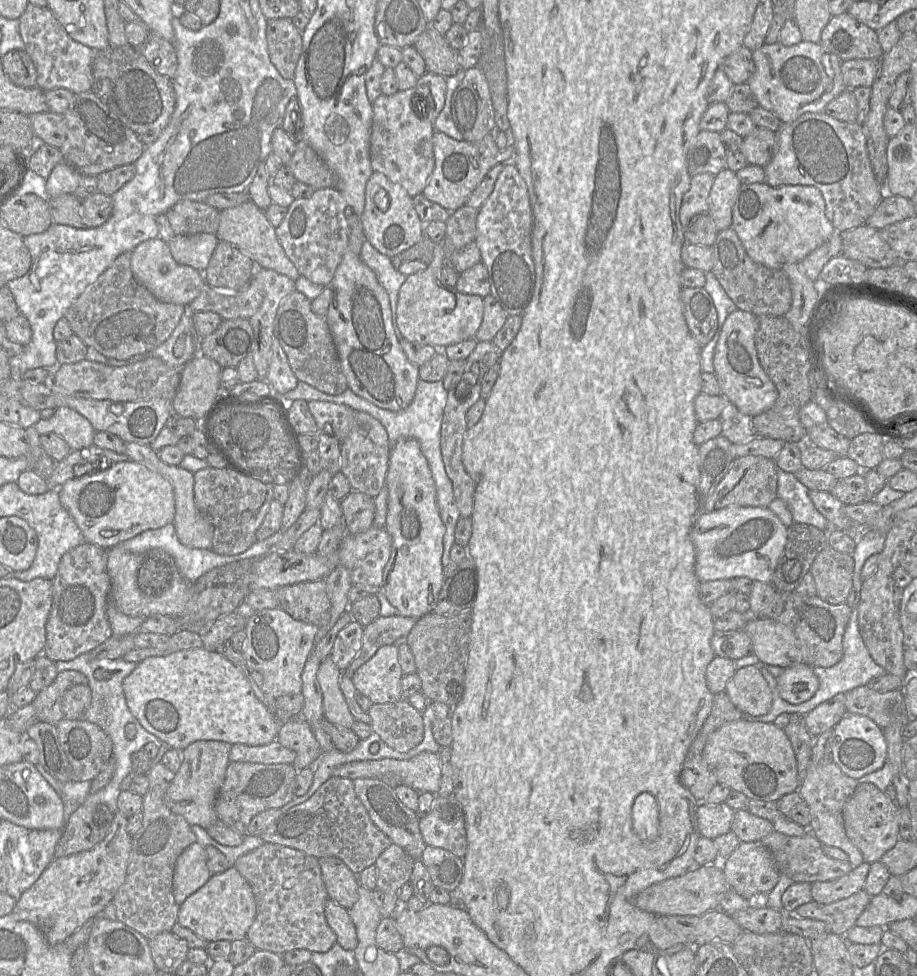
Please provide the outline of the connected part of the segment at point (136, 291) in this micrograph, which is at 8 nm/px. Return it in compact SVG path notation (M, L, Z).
M131 252L119 255L92 284L89 284L76 301L68 308L65 318L71 329L88 347L93 347L107 358L126 360L134 355L152 351L164 343L179 324L186 306L158 300L134 277L131 265Z

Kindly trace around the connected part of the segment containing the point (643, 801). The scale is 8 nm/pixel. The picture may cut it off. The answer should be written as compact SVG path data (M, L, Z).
M647 792L639 794L632 806L632 826L637 836L645 842L658 837L659 806L655 797Z

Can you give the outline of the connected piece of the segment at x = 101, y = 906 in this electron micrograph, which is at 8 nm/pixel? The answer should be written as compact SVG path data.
M118 810L107 836L94 848L55 858L38 880L16 901L11 912L17 920L34 924L51 944L64 943L78 928L92 918L102 916L124 883L132 849L127 832L128 819Z

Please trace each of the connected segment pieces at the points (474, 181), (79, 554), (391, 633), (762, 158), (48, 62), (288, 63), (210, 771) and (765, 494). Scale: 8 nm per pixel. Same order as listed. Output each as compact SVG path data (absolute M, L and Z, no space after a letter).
M435 131L432 136L434 148L434 170L423 189L422 194L430 201L435 202L453 212L466 205L471 193L484 179L490 169L500 163L512 163L513 152L500 150L495 144L495 135L486 134L481 140L469 142L454 140L448 135Z
M83 542L61 558L52 579L52 606L46 623L43 654L53 662L70 661L92 651L113 635L107 615L111 579L107 569L107 550Z
M401 615L378 616L364 627L362 647L344 673L353 674L384 645L399 646L406 643L407 637L417 619Z
M755 128L754 131L744 137L740 152L744 155L749 165L765 167L772 159L776 149L776 133L766 128Z
M29 2L19 21L25 51L37 69L37 87L43 91L64 88L75 94L91 90L92 62L96 53L92 48L73 40L48 7Z
M291 18L268 20L266 38L270 60L285 79L294 78L302 52L302 32Z
M199 740L183 750L183 761L164 796L166 806L190 825L208 829L218 818L215 802L224 782L232 745L217 740Z
M763 456L735 458L712 493L700 499L700 511L713 512L729 506L768 507L777 497L777 469L774 459Z

